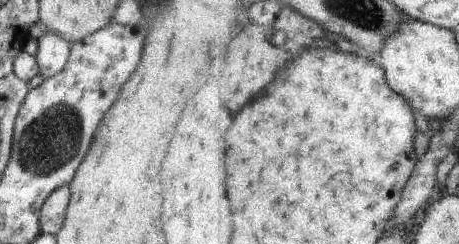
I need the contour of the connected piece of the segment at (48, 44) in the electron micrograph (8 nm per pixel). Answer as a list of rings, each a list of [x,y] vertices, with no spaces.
[[[47,31],[37,39],[35,62],[42,78],[58,73],[66,63],[71,45],[56,32]]]

